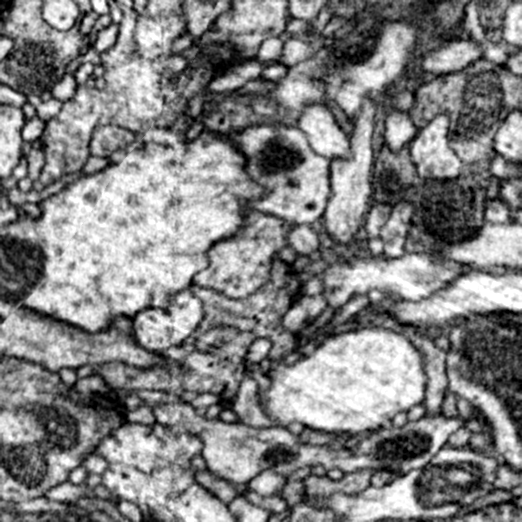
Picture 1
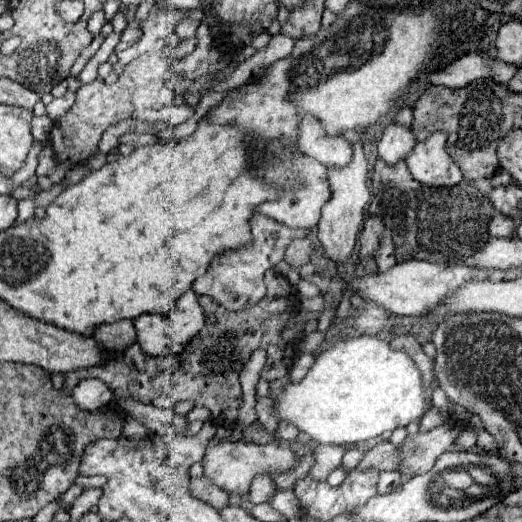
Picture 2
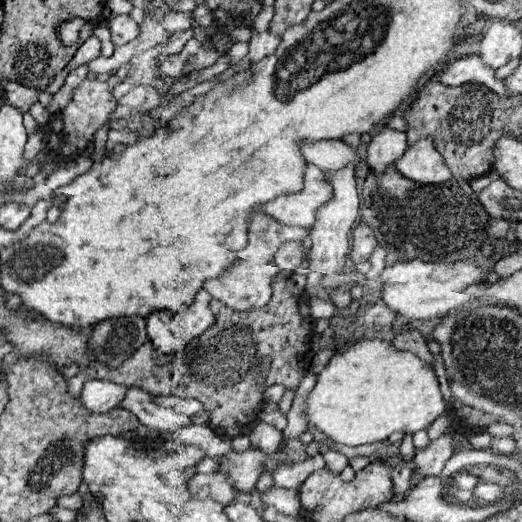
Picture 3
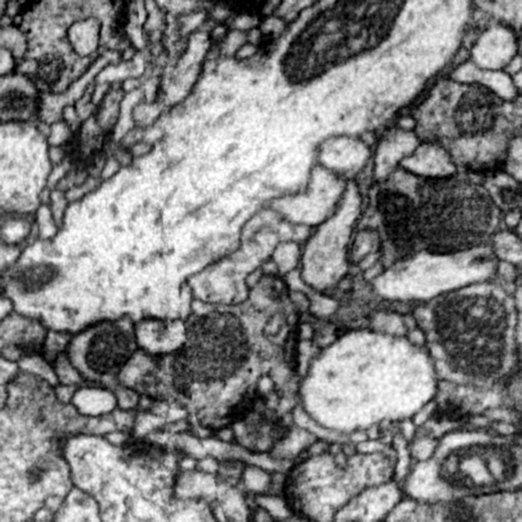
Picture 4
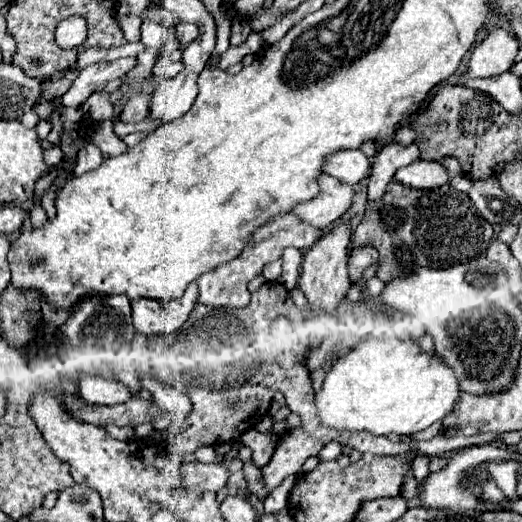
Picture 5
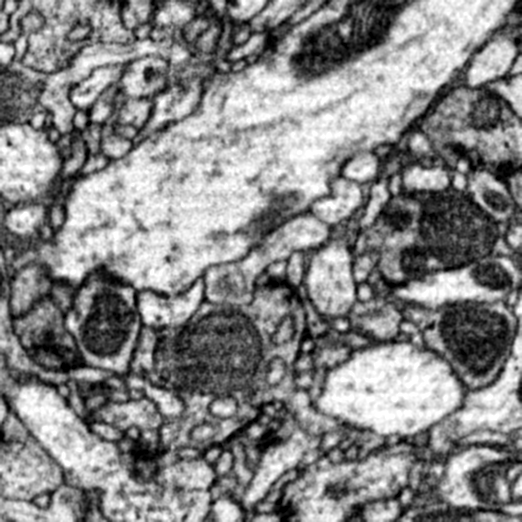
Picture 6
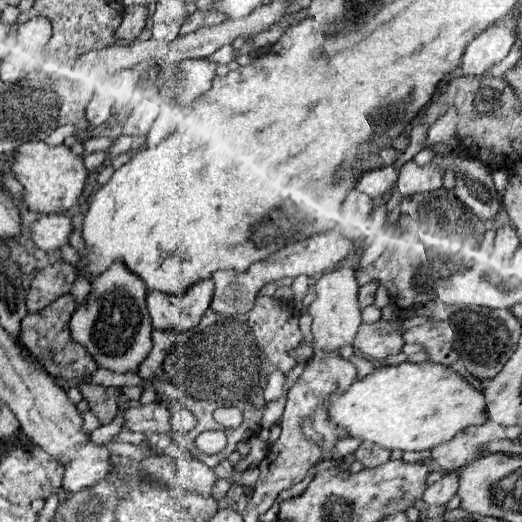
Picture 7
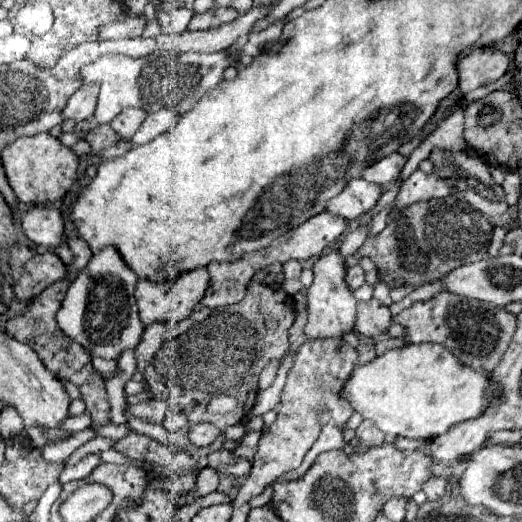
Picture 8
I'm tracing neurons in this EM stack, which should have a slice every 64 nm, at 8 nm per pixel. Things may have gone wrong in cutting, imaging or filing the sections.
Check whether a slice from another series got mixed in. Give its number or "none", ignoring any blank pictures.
none

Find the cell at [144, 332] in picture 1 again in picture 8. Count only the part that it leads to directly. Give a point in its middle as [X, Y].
[172, 302]

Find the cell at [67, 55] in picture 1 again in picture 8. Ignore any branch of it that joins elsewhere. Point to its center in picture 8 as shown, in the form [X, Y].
[81, 6]

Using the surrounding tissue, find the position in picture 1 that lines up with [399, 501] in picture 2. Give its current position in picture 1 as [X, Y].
[394, 495]

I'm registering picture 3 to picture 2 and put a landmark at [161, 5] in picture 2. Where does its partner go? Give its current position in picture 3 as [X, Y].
[152, 3]

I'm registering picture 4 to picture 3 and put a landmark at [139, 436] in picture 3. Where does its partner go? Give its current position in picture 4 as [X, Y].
[129, 439]

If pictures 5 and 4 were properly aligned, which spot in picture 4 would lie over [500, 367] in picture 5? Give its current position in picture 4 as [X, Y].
[487, 350]

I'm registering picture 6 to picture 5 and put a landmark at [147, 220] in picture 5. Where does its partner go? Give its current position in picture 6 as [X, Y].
[153, 219]

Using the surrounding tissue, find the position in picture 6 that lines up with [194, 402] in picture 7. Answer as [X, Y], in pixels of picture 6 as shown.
[186, 395]

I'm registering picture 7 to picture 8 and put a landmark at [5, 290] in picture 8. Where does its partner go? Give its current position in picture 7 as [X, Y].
[19, 298]

